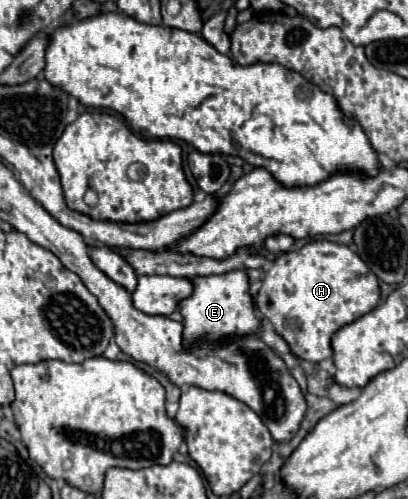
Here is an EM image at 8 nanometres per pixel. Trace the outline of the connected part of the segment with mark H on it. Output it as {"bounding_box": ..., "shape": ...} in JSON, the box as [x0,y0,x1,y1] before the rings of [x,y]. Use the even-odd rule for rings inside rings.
{"bounding_box":[255,241,379,363],"shape":[[[315,241],[299,251],[275,257],[273,267],[265,273],[255,305],[299,359],[319,363],[333,357],[333,333],[375,309],[379,297],[379,279],[355,251],[347,245]]]}

